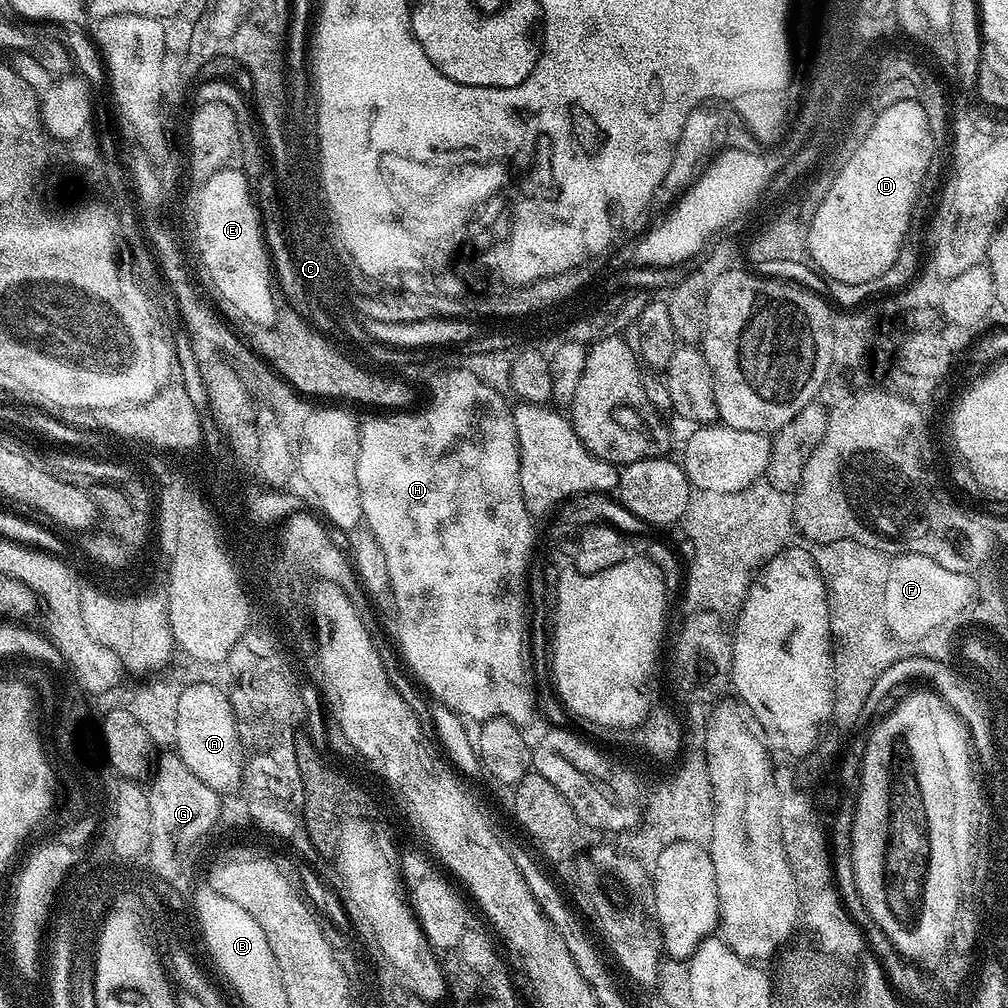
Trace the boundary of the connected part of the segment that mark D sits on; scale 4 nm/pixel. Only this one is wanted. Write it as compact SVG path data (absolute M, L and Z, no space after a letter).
M906 100L882 110L873 128L859 139L850 160L837 172L811 220L807 221L808 255L811 263L816 263L828 275L829 281L866 283L877 280L894 266L900 247L907 240L904 228L913 227L912 196L916 196L916 184L921 184L920 176L927 180L933 167L932 128L924 106L916 100Z

